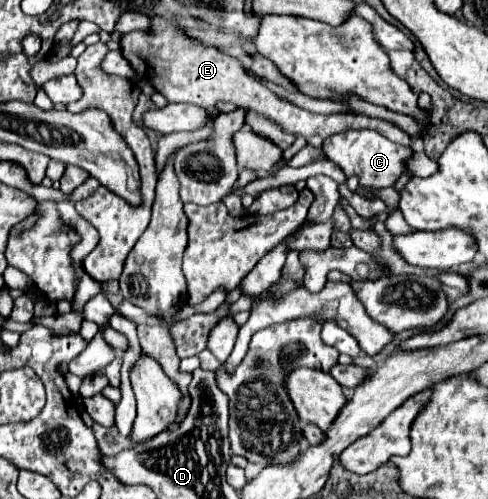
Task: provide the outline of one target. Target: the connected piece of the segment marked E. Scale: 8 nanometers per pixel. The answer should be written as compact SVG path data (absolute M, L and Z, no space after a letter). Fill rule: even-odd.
M151 18L151 22L153 26L147 32L137 30L137 32L123 34L121 48L123 48L125 58L131 62L131 66L137 72L139 72L139 66L145 66L145 78L169 102L187 102L187 104L195 104L207 110L213 108L219 100L235 102L241 108L253 108L257 112L267 114L277 124L281 124L283 130L295 136L303 136L307 144L315 148L321 148L321 142L327 136L335 134L333 116L311 114L285 100L279 100L259 80L255 80L237 58L231 58L219 52L217 48L209 48L195 40L189 40L173 26L173 22L165 18ZM305 120L315 120L315 122L305 122Z

